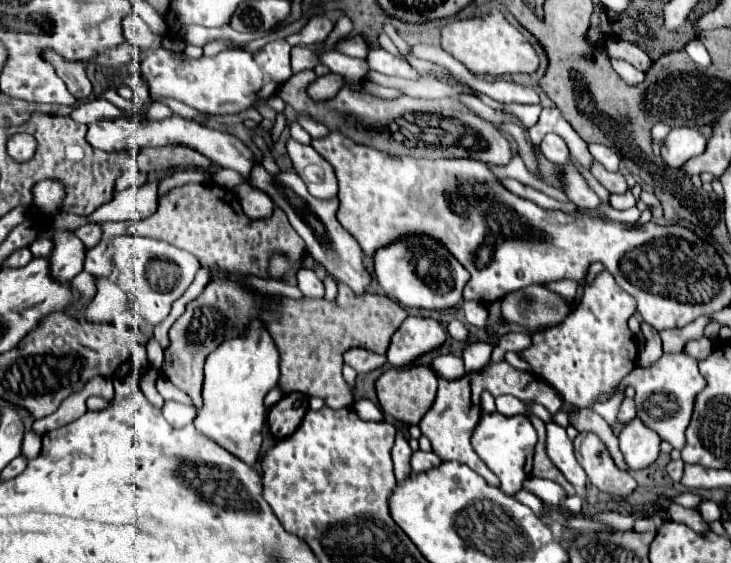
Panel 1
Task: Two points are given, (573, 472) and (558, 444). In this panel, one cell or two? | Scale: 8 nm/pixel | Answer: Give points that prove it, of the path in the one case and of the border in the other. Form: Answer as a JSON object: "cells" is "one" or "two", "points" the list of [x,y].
{"cells":"one","points":[[570,465]]}

